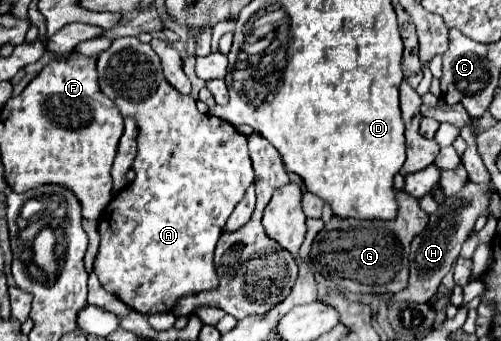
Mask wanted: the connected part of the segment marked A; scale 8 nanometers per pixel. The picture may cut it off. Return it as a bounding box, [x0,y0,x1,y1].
[94,37,254,315]

